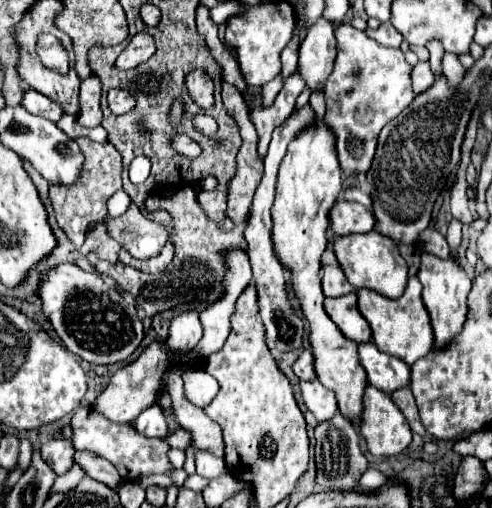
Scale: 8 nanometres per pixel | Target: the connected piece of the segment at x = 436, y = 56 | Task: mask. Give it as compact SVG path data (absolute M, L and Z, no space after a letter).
M431 41L429 45L429 53L431 53L431 59L433 59L433 73L437 75L437 77L441 77L443 75L443 67L441 67L441 61L443 61L443 45L439 43L439 41Z

